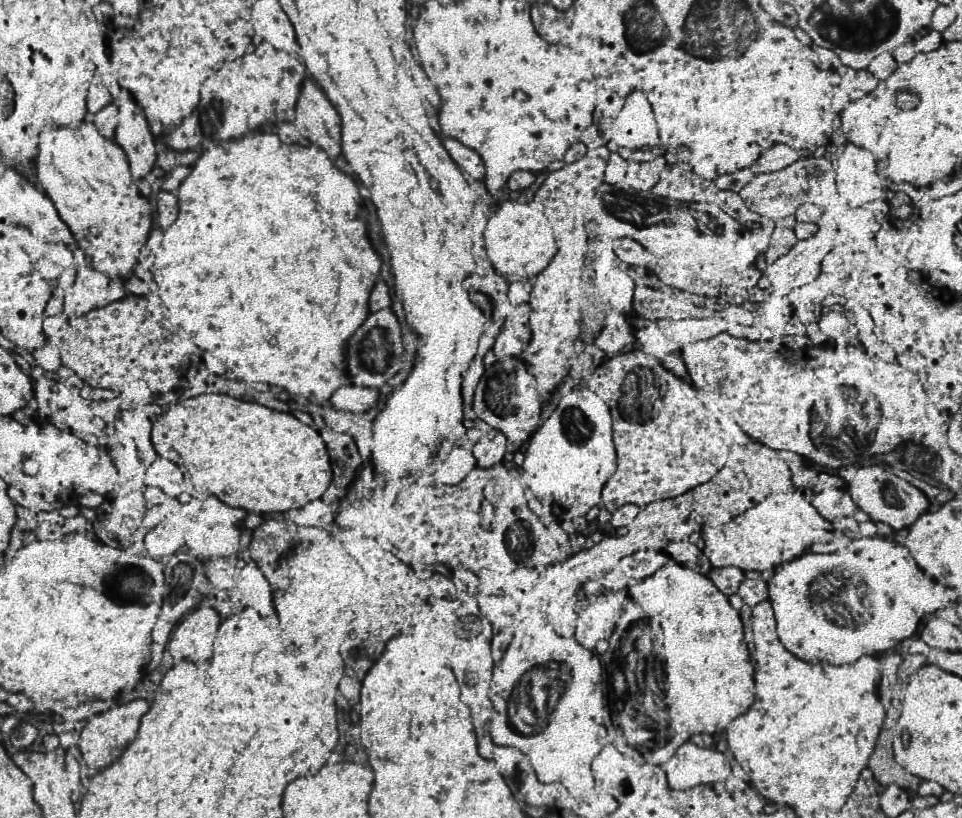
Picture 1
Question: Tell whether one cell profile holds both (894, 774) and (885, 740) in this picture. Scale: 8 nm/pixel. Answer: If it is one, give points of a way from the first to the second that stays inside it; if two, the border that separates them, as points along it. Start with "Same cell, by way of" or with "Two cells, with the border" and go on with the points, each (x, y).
Same cell, by way of (886, 759)

